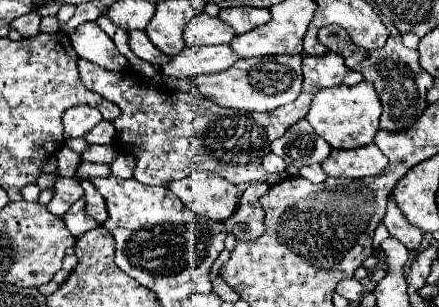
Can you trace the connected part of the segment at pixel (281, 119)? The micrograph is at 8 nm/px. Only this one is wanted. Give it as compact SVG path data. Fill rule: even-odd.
M327 52L321 56L305 56L303 58L303 76L305 76L305 84L303 90L299 94L299 98L293 104L275 108L271 112L245 112L245 110L227 110L223 106L215 106L215 102L211 102L209 98L203 96L191 96L191 94L181 94L181 92L169 92L169 90L155 90L149 84L141 84L145 82L139 74L125 70L125 72L111 72L111 70L103 70L87 60L79 60L79 72L81 72L81 80L83 84L101 94L103 98L115 102L121 108L121 116L113 122L115 130L117 130L117 138L113 142L113 146L119 152L127 152L133 154L137 158L137 168L135 168L135 178L143 184L155 184L155 186L165 186L169 180L181 180L193 172L217 172L219 176L223 176L225 180L233 182L233 184L251 184L251 182L265 182L267 172L261 166L263 156L269 152L269 144L273 140L277 140L279 136L285 134L285 130L295 124L299 118L303 118L309 112L311 100L315 98L315 94L323 88L333 88L333 86L355 86L359 80L363 80L363 76L355 70L349 70L343 62L343 56L335 54L335 52Z

